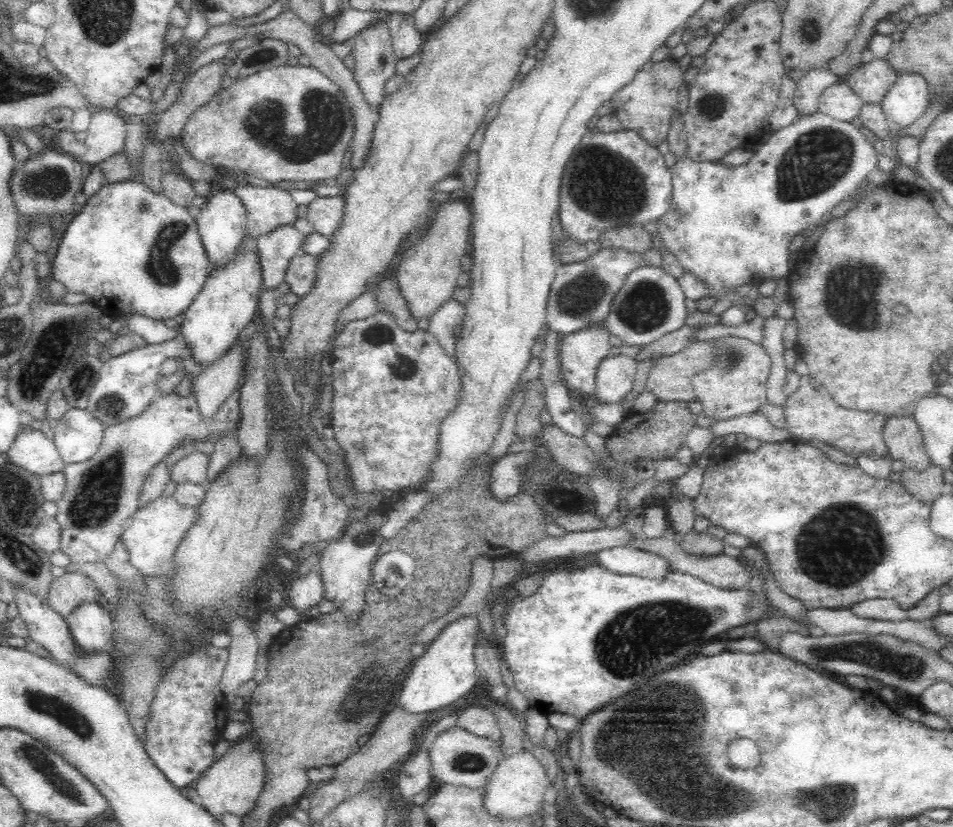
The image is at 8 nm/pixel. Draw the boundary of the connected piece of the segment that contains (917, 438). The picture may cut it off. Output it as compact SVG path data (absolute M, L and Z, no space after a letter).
M886 416L882 438L889 456L901 460L904 467L922 472L932 464L924 448L921 430L912 416Z

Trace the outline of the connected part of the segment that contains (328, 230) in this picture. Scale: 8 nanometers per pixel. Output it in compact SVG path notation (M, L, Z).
M321 196L307 206L306 218L313 225L313 231L327 237L332 236L342 223L345 214L344 197Z

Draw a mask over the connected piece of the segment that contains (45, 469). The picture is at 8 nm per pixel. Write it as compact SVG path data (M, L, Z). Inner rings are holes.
M29 426L21 429L6 453L12 463L38 476L60 472L67 465L54 440Z

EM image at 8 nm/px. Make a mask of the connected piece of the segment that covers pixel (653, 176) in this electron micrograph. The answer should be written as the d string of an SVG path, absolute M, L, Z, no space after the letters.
M597 129L589 130L574 150L561 178L558 210L564 235L585 243L598 241L601 233L610 228L647 226L670 209L671 192L671 169L666 166L658 148L646 143L638 132L623 129L605 134Z

